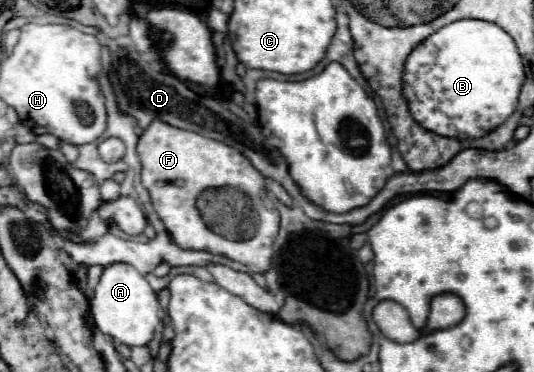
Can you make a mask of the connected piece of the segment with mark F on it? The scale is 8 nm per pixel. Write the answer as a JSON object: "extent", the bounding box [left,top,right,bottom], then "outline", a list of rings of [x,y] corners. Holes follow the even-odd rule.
{"extent":[138,119,280,273],"outline":[[[154,119],[138,141],[138,157],[142,163],[142,185],[148,189],[154,211],[158,213],[172,241],[180,249],[198,249],[214,255],[224,255],[228,259],[246,265],[252,273],[266,273],[270,269],[272,243],[278,233],[280,215],[274,209],[272,199],[266,195],[264,189],[266,177],[260,175],[252,167],[252,163],[244,159],[244,155],[232,151],[232,147],[224,143],[206,139],[192,131],[172,127],[162,119]],[[222,185],[230,185],[244,191],[256,205],[256,211],[260,215],[260,229],[258,235],[254,235],[250,241],[228,241],[212,233],[200,219],[196,209],[196,197],[208,187],[222,187]]]}

